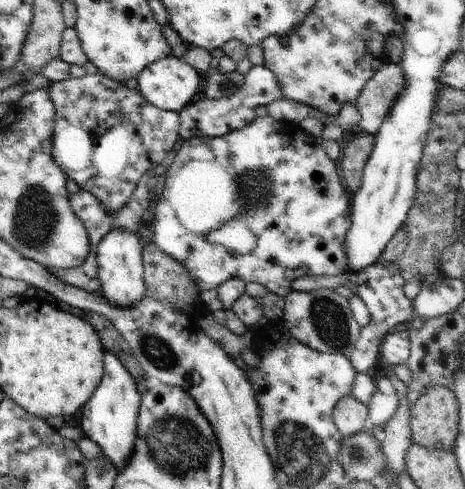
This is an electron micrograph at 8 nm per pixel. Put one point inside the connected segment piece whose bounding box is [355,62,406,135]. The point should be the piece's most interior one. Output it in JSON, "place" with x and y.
{"place":[377,98]}

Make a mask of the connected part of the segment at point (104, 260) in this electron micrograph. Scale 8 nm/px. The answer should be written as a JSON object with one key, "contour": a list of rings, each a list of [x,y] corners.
{"contour":[[[111,230],[97,246],[97,275],[101,282],[99,294],[112,306],[118,308],[135,307],[146,294],[143,277],[143,241],[138,233]]]}

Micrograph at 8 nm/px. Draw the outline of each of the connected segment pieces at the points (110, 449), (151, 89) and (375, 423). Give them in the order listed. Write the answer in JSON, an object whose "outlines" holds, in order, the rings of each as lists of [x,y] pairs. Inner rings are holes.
{"outlines":[[[[105,350],[104,364],[105,371],[98,388],[81,408],[80,429],[84,437],[98,444],[101,454],[120,472],[133,456],[142,394],[132,375],[122,366],[115,354]]],[[[168,55],[152,64],[149,64],[137,78],[137,88],[154,106],[165,111],[180,112],[188,103],[200,95],[202,85],[200,74],[192,68],[183,58]]],[[[378,376],[375,383],[376,392],[367,404],[369,406],[368,425],[378,428],[378,426],[385,426],[394,416],[399,400],[396,389],[387,376]]]]}

